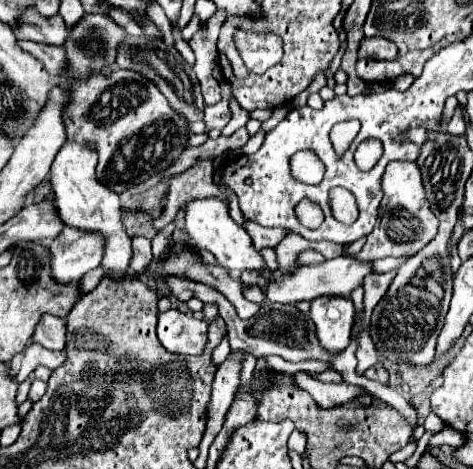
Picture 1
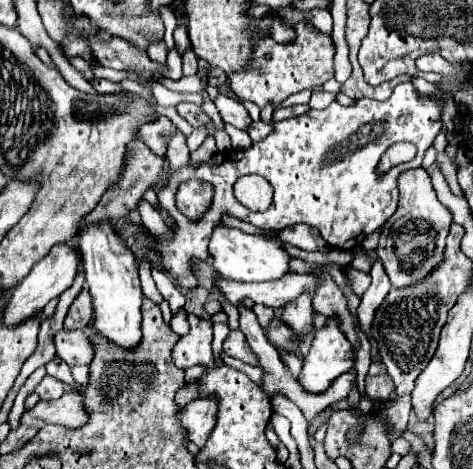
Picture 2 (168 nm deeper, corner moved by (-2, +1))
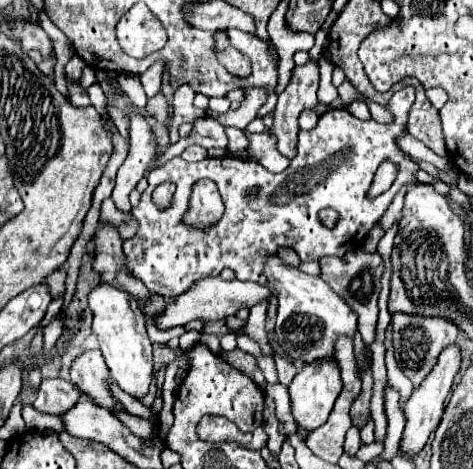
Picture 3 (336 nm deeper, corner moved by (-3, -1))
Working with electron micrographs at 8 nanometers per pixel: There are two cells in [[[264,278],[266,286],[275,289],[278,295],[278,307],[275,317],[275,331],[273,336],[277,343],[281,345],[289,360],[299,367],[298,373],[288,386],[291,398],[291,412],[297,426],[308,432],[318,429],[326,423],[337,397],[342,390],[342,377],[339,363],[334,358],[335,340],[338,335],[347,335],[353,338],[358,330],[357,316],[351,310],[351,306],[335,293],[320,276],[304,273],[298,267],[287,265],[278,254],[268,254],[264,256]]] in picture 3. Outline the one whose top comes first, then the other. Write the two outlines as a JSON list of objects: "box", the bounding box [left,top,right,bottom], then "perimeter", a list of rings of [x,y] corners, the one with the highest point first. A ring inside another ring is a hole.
[{"box":[264,254,358,366],"perimeter":[[[268,254],[264,256],[264,278],[266,286],[275,289],[278,295],[273,336],[293,364],[300,366],[324,357],[334,357],[337,336],[353,338],[358,330],[357,316],[351,306],[320,276],[287,265],[278,254]]]},{"box":[288,357,342,432],"perimeter":[[[324,357],[312,363],[300,365],[298,373],[288,386],[291,398],[291,412],[297,426],[308,432],[318,429],[326,423],[337,397],[342,390],[342,377],[339,363],[334,357]]]}]

